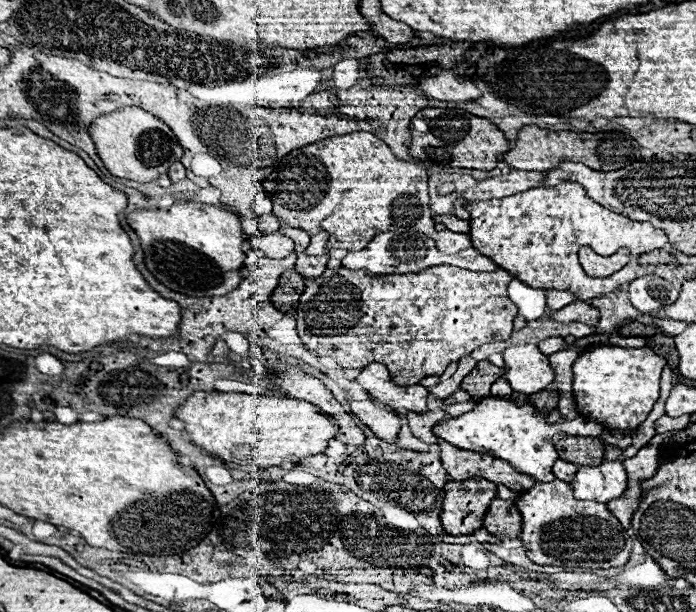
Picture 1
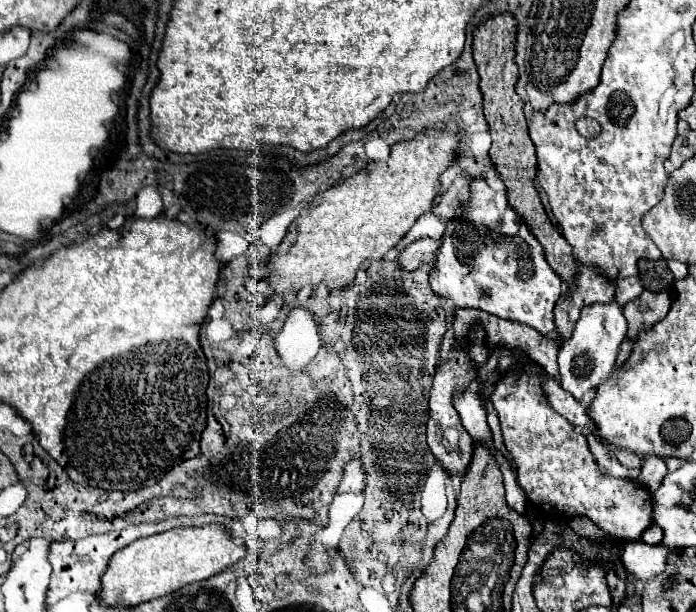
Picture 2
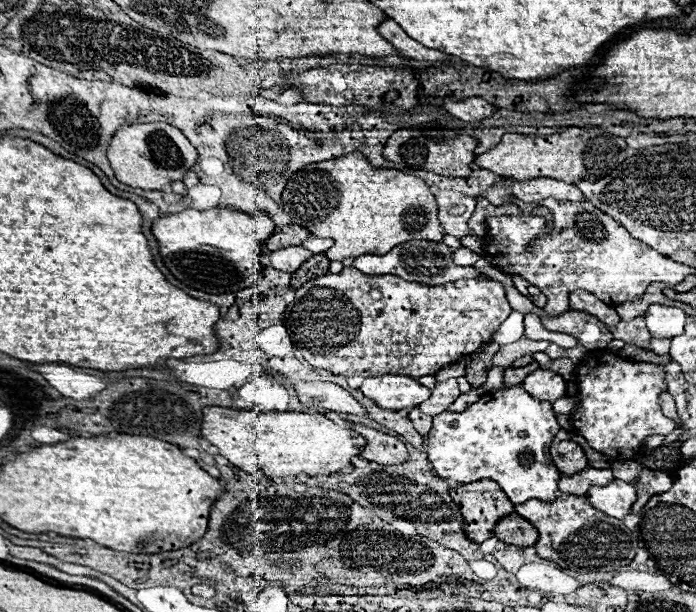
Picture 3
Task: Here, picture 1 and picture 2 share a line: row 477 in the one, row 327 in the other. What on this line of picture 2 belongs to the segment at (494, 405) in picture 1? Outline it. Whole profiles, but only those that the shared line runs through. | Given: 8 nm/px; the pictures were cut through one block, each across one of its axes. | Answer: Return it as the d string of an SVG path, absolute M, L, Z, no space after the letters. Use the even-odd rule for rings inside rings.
M482 176L470 182L470 194L462 202L462 216L452 218L444 230L442 246L436 252L436 264L430 272L434 294L452 300L458 308L478 308L504 320L522 322L542 336L554 332L554 304L562 296L562 280L548 266L540 242L532 236L520 216L506 204L506 192L492 190Z

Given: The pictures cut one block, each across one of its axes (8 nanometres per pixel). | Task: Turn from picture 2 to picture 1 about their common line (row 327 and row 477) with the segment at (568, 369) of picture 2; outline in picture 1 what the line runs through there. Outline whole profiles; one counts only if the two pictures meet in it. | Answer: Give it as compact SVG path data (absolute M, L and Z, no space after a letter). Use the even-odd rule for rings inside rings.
M604 462L600 466L580 466L574 482L574 496L578 500L594 500L608 504L622 498L626 492L626 470L622 462Z

